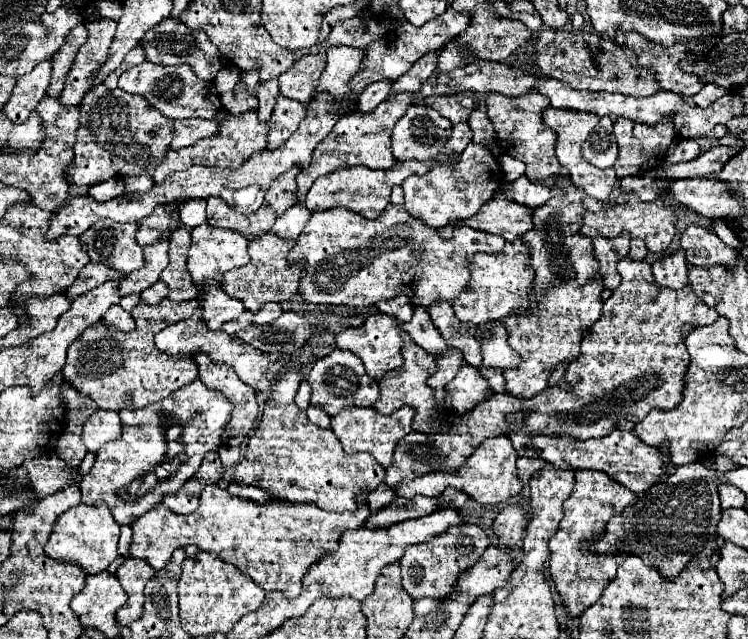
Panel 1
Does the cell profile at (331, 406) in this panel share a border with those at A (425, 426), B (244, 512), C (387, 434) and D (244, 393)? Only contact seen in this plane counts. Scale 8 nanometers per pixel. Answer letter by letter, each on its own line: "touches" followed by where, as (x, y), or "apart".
A: touches (378, 394)
B: apart
C: touches (350, 407)
D: apart

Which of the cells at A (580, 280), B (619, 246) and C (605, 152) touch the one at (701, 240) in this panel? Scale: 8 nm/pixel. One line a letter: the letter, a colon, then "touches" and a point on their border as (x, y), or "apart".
A: apart
B: apart
C: apart

